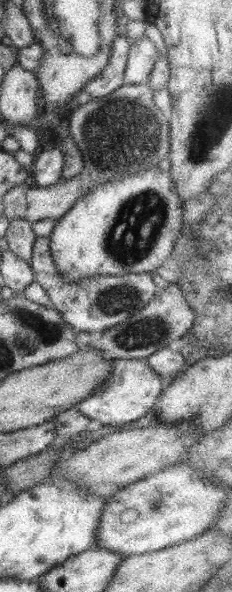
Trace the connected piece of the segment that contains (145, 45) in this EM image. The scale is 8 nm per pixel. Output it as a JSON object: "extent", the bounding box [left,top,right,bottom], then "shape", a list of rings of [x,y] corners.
{"extent":[123,35,158,84],"shape":[[[144,35],[132,40],[123,72],[123,84],[146,83],[158,56],[158,50]]]}

